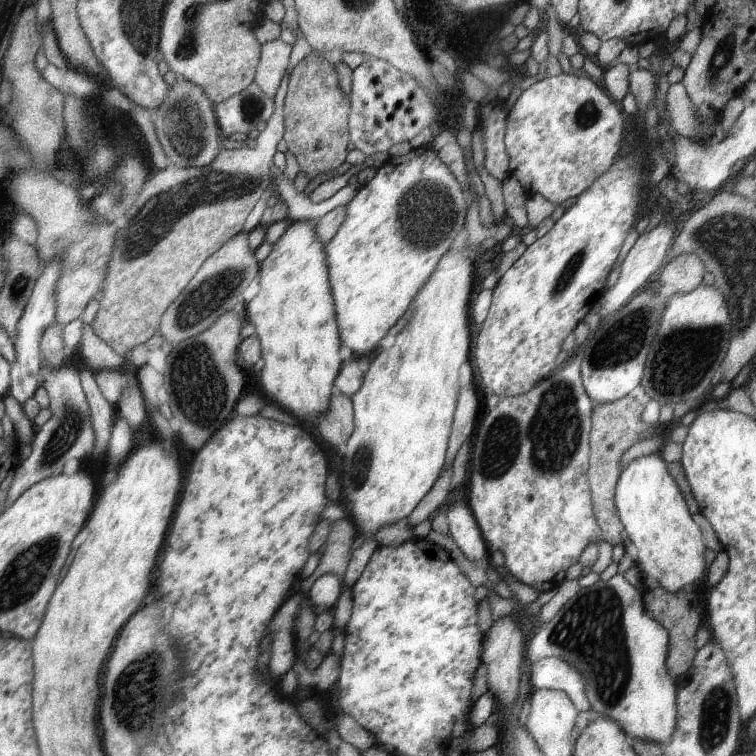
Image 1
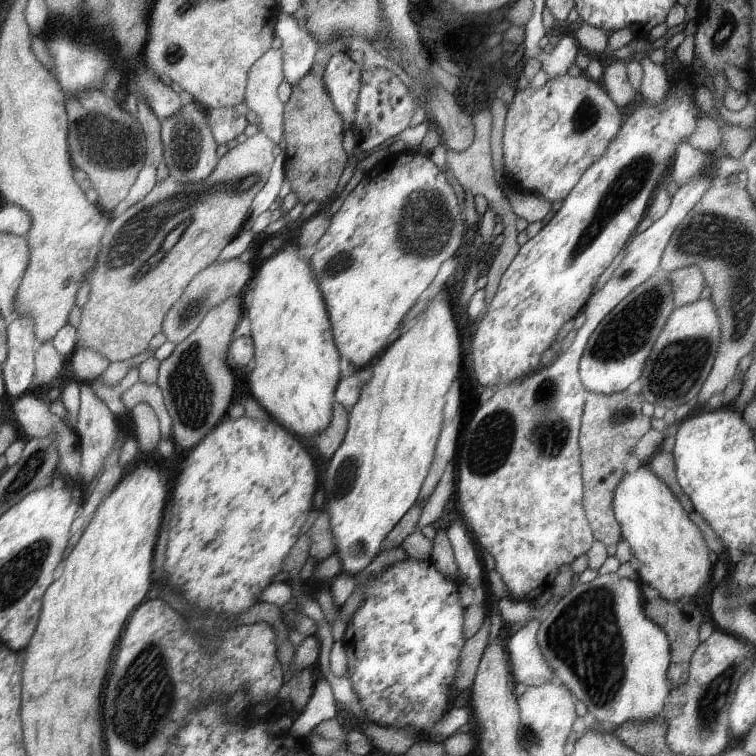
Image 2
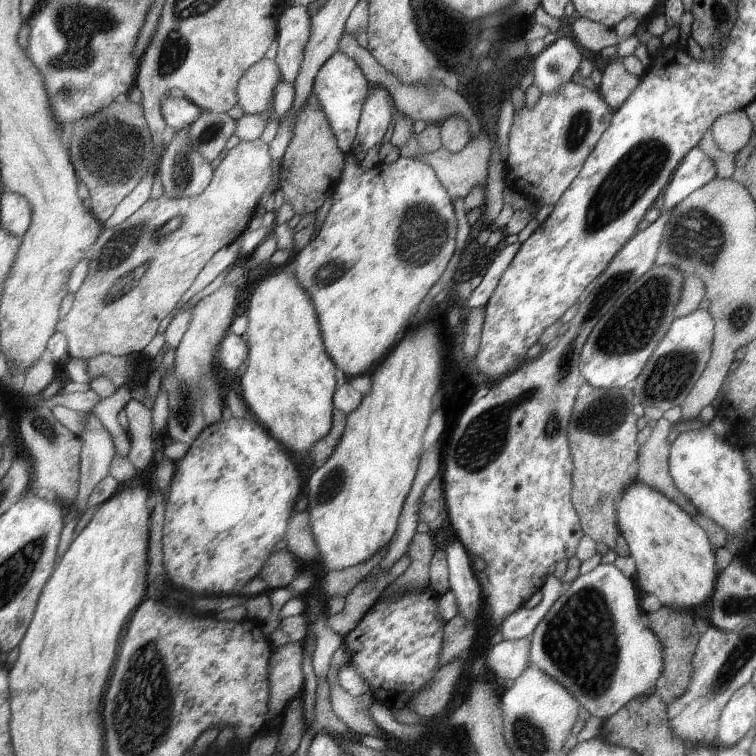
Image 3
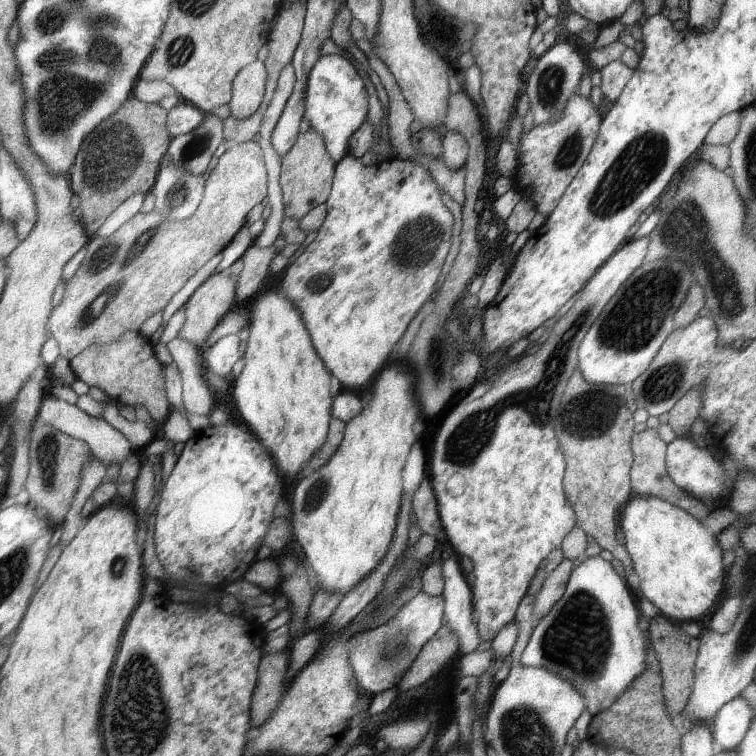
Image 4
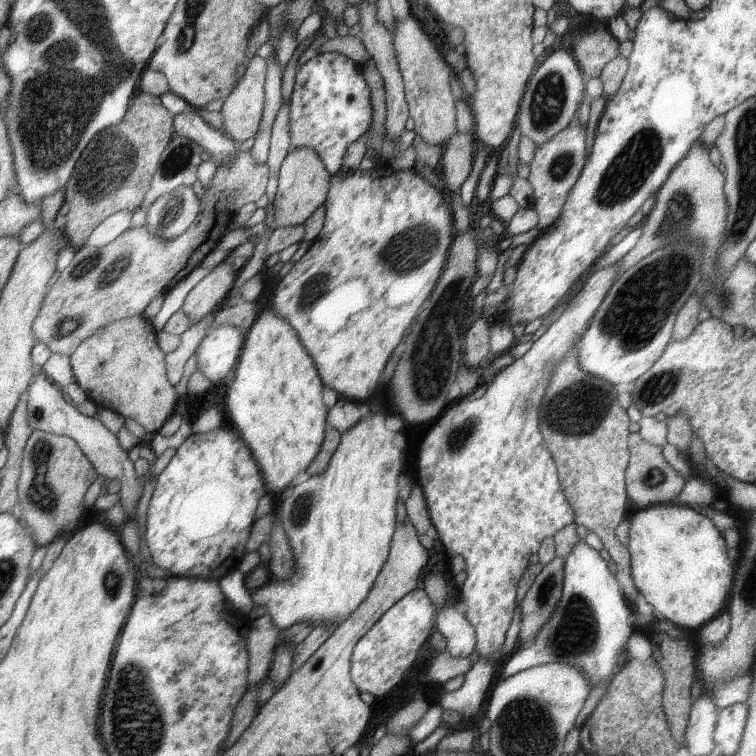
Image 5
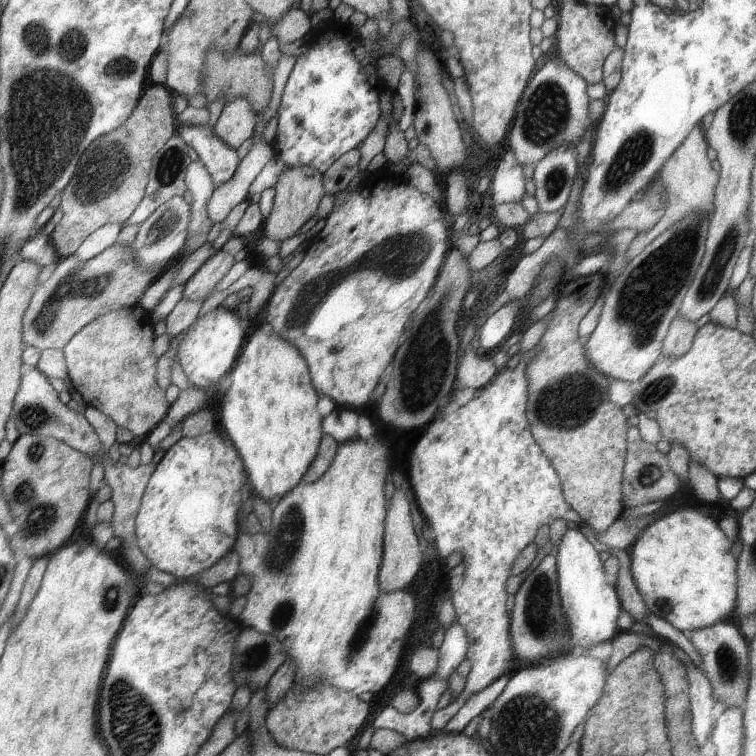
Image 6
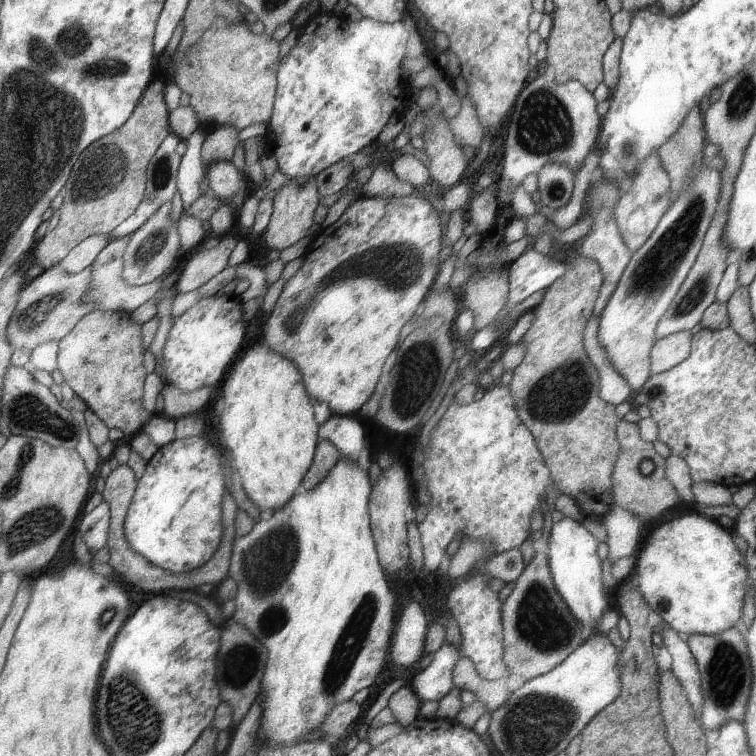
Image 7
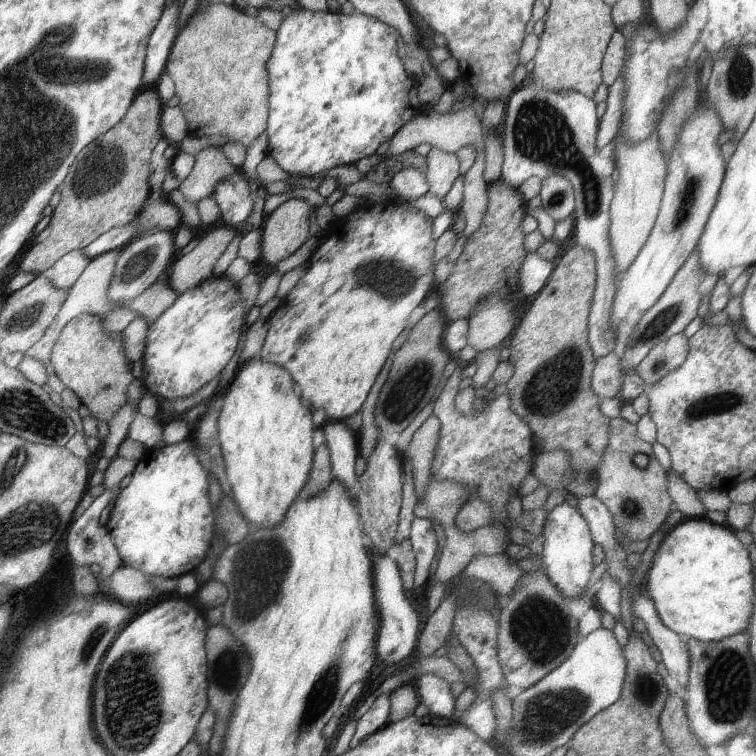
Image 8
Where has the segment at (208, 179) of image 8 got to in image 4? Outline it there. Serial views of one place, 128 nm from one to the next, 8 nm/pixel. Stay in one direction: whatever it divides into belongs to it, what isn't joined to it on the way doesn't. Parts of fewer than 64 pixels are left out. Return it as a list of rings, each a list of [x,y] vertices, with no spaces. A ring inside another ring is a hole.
[[[253,60],[236,75],[232,83],[232,98],[229,99],[230,115],[241,120],[249,118],[263,102],[267,86],[267,66]]]

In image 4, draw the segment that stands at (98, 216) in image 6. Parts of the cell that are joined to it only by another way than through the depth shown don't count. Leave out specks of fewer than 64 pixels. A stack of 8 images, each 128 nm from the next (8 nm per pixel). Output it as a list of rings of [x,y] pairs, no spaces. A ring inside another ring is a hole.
[[[133,96],[123,103],[113,116],[103,120],[88,138],[81,144],[81,150],[77,154],[76,161],[69,173],[72,181],[73,192],[80,198],[81,220],[88,229],[89,236],[95,237],[96,232],[107,222],[107,218],[135,192],[146,193],[152,187],[159,174],[161,158],[165,154],[167,142],[169,142],[168,112],[159,108],[157,103],[144,103]]]

